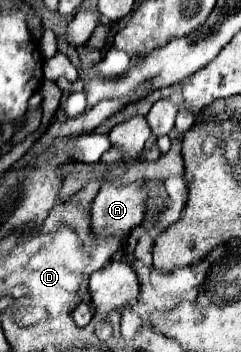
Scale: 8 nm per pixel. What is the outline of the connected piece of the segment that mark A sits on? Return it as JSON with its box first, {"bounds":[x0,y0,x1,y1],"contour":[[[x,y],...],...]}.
{"bounds":[92,180,148,236],"contour":[[[104,180],[92,204],[92,230],[98,236],[126,236],[144,218],[148,202],[146,180],[114,184]]]}

